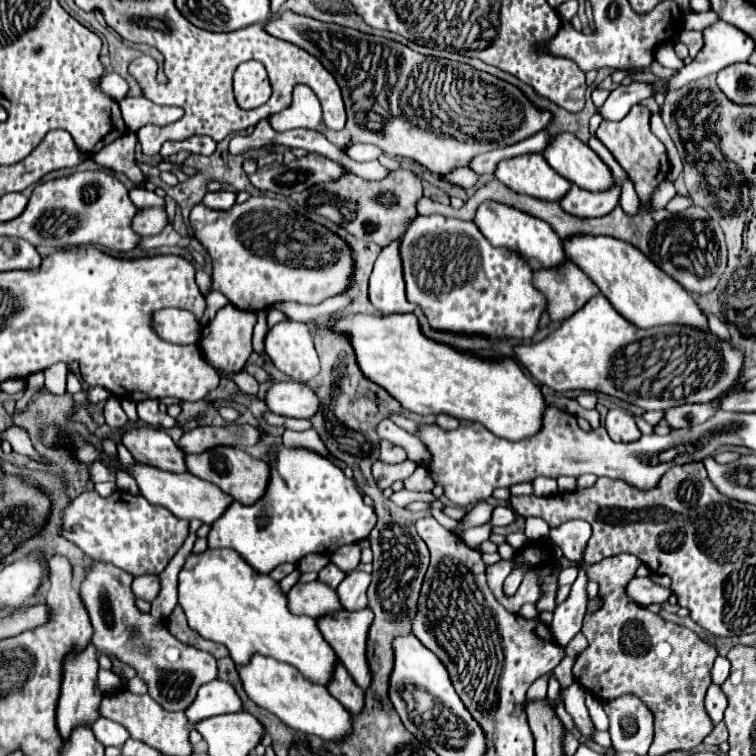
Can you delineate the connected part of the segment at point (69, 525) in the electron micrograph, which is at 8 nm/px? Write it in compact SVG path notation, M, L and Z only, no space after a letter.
M119 489L109 497L101 497L97 491L81 493L77 499L73 499L63 509L61 527L59 527L61 537L75 543L81 551L93 560L109 561L109 563L121 567L123 571L127 571L135 577L147 575L147 573L159 575L167 567L171 557L181 549L183 541L187 539L187 533L189 533L189 521L175 517L165 507L151 505L145 497L133 497L131 493L125 493L125 491L119 491Z

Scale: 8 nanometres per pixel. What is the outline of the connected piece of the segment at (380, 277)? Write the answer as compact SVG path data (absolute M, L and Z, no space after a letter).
M401 237L389 243L377 257L369 281L369 299L383 313L409 313L415 309L405 297L405 279L399 255Z

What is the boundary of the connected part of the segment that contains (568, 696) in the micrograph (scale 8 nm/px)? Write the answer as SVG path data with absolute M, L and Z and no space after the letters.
M573 683L573 685L565 687L565 689L563 689L563 701L565 701L565 709L571 713L575 725L577 725L587 737L591 737L593 723L591 723L591 719L589 719L587 707L585 707L585 699L583 699L583 689L581 689L581 685Z

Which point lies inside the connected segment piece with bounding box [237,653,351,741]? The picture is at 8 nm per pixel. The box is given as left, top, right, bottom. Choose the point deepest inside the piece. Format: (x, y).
(308, 707)

